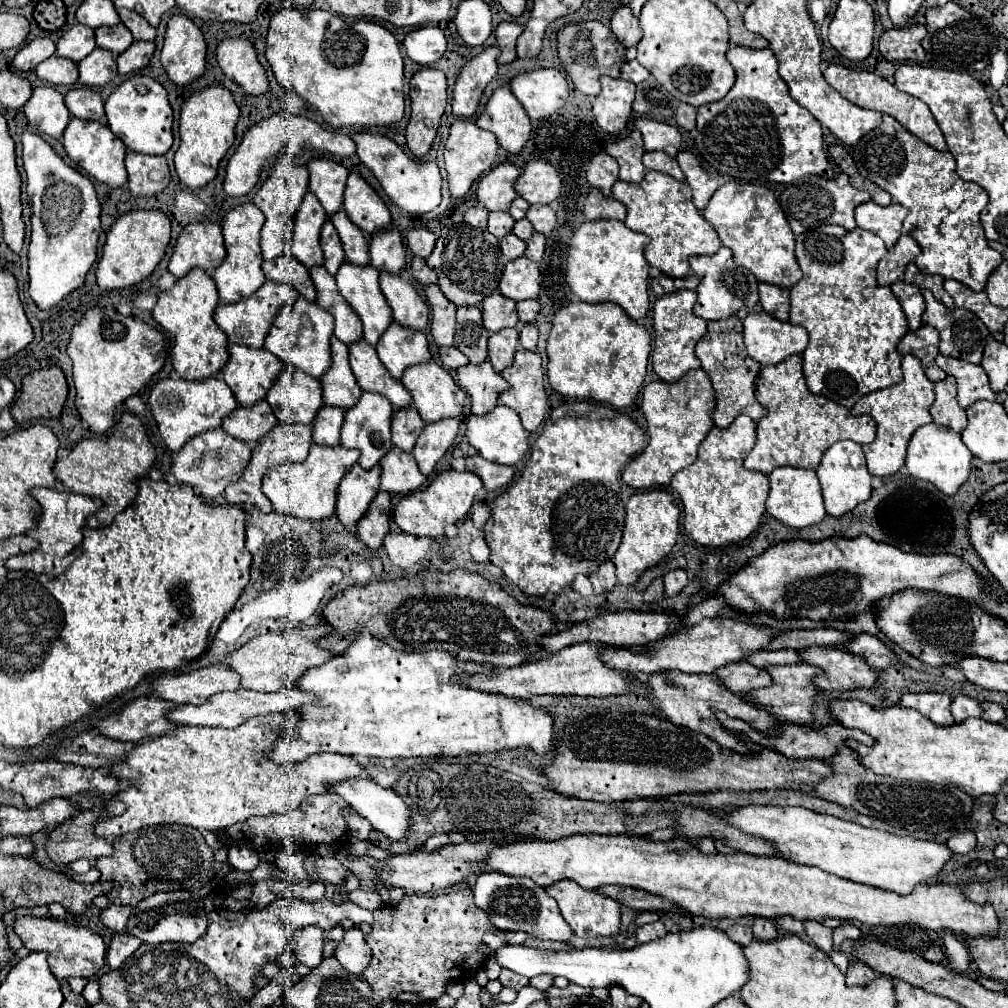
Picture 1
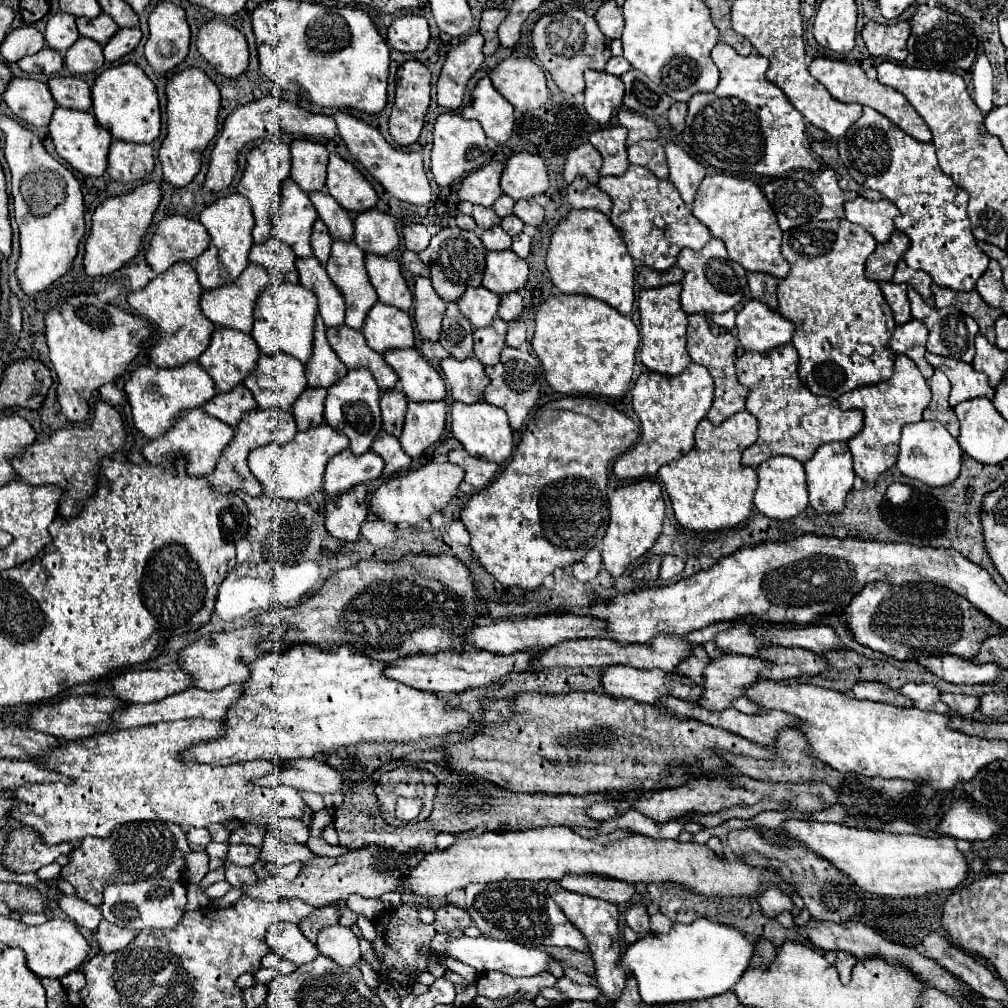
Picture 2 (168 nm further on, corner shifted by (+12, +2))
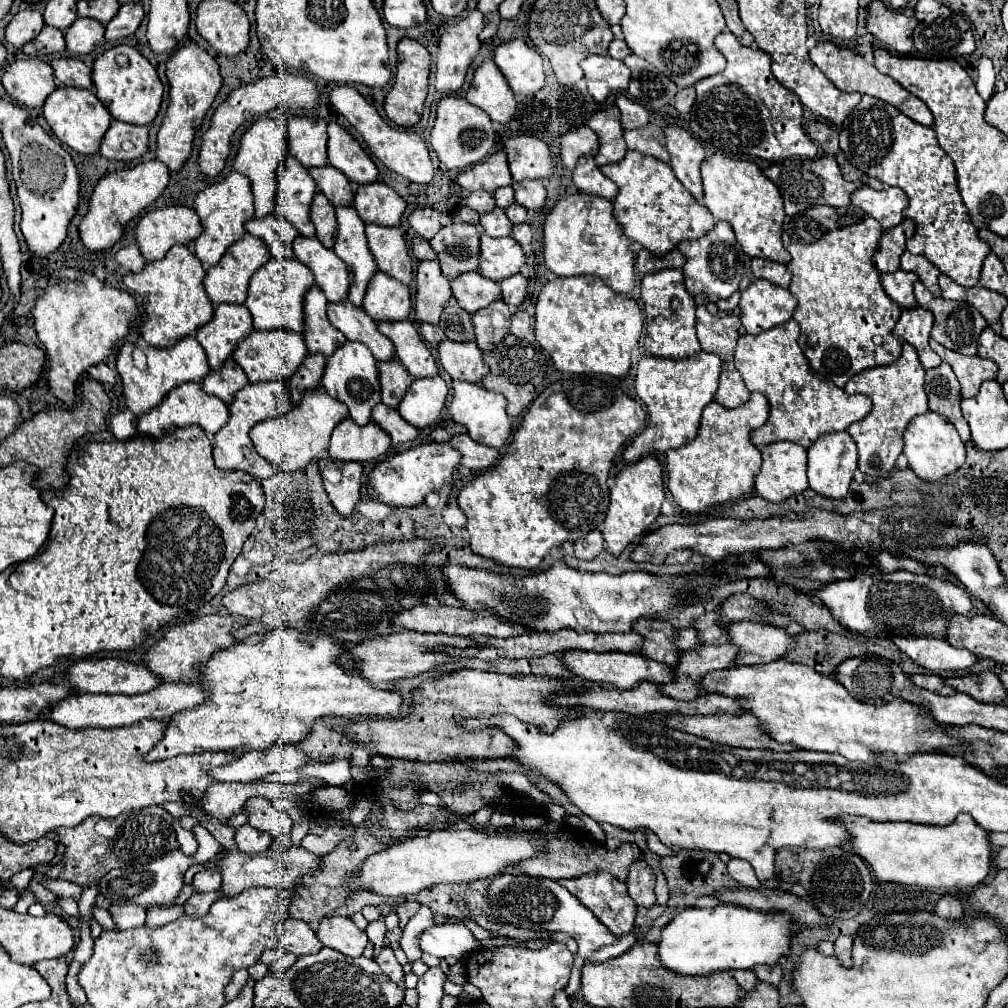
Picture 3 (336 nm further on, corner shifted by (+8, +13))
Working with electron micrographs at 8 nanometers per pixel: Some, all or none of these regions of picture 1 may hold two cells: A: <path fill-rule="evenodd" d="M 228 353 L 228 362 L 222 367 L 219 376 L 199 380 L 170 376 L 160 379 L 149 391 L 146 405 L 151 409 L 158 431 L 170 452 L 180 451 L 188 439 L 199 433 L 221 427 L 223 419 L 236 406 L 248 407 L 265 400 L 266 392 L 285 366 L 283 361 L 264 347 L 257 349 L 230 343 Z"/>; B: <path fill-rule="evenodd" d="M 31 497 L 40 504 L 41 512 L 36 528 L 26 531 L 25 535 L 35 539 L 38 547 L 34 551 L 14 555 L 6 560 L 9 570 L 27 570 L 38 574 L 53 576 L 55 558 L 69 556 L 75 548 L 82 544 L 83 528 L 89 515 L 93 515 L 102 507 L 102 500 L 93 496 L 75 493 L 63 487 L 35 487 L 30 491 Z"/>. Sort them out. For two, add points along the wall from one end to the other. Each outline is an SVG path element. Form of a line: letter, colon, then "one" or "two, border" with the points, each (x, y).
A: two, border (221, 375), (221, 379), (239, 404)
B: one

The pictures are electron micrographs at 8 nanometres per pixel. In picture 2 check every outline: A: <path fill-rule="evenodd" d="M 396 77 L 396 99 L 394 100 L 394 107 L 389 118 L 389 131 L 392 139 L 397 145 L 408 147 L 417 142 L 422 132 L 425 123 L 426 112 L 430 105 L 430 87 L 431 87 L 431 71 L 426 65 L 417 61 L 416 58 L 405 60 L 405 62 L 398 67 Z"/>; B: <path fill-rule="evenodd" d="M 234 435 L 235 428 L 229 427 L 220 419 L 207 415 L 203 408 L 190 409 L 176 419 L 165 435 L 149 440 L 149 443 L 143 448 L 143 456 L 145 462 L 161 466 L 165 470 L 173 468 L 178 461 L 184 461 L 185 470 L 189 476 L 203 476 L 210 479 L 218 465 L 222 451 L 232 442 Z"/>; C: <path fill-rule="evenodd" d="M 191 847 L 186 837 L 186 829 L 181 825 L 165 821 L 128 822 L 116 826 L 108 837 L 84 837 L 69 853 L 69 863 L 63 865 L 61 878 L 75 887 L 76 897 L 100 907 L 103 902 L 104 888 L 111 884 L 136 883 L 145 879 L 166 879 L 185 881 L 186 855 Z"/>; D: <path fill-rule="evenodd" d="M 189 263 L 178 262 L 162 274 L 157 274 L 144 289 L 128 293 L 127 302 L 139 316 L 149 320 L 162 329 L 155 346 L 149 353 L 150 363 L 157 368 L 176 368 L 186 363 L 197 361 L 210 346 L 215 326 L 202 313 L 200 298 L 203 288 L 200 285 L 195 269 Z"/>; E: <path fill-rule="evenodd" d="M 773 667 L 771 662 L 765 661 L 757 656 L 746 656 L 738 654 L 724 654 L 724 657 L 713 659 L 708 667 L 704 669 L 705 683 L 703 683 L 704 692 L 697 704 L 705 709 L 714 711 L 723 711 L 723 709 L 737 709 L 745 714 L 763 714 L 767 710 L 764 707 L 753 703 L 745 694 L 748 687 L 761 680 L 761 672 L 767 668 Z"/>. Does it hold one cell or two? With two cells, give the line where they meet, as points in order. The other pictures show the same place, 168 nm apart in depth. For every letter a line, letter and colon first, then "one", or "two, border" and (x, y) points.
A: one
B: one
C: one
D: one
E: one

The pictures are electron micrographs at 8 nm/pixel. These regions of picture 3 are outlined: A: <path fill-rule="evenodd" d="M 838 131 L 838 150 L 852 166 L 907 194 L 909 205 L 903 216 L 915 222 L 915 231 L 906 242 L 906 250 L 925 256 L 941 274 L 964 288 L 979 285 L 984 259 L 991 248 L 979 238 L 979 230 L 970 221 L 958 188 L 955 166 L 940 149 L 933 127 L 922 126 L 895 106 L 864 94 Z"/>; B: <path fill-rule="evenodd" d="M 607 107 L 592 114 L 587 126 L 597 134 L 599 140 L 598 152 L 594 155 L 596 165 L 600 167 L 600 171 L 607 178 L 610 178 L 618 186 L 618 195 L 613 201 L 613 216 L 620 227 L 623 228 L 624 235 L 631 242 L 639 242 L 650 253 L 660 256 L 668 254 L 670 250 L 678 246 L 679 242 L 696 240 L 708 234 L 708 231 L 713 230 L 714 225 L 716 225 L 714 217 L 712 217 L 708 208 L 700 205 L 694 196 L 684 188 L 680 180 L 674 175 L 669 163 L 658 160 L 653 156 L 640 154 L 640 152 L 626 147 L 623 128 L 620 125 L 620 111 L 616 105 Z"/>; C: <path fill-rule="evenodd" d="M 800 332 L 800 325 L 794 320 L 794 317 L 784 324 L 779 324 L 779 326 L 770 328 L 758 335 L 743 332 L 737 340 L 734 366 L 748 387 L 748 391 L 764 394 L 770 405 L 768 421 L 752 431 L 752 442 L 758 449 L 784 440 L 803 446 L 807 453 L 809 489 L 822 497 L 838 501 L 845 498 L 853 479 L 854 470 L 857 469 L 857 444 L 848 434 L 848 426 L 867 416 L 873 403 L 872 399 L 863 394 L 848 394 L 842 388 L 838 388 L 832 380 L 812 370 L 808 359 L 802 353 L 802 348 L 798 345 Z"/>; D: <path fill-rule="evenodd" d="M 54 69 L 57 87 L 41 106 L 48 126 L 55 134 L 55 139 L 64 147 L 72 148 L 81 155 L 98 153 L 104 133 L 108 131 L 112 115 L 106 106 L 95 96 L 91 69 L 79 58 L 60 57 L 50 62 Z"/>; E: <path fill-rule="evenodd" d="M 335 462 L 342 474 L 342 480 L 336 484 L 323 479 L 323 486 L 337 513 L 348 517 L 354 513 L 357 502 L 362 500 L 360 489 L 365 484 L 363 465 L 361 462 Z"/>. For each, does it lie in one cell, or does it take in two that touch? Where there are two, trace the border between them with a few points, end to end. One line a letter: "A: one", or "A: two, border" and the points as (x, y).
A: one
B: two, border (629, 149), (618, 161), (606, 163), (600, 167)
C: two, border (846, 431), (834, 430), (822, 433), (807, 449)
D: two, border (58, 84), (75, 85), (92, 89)
E: one

